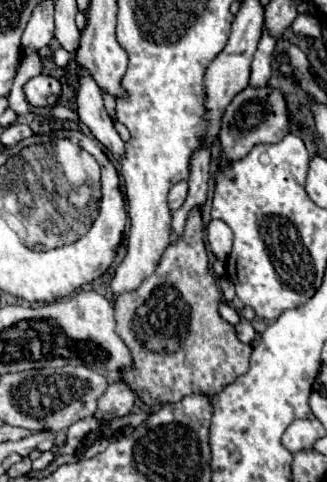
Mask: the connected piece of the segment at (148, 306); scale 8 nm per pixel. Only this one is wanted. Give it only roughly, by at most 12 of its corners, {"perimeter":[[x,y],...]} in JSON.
{"perimeter":[[201,208],[115,302],[145,404],[213,396],[253,346],[221,318]]}

